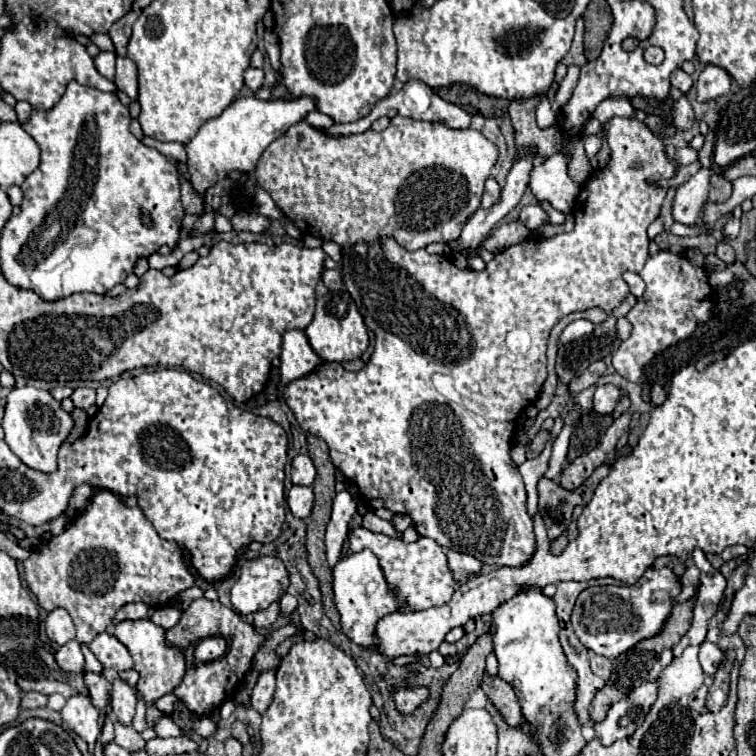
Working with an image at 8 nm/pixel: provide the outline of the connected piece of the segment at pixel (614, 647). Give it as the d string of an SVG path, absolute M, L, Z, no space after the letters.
M652 565L635 585L603 585L587 587L575 603L571 625L579 641L593 653L615 659L627 649L635 647L647 637L655 637L663 629L675 599L679 597L683 585L673 569L663 567L656 570Z

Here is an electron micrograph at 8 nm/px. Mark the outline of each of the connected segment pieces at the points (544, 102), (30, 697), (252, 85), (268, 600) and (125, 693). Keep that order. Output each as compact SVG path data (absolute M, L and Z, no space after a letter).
M547 97L541 99L539 105L535 107L535 117L537 117L537 125L539 125L541 129L555 125L555 113L553 113L553 109L551 109L551 101L549 101Z
M29 691L21 697L21 709L35 709L35 707L45 707L47 705L47 697L35 691Z
M249 67L249 69L243 73L243 79L245 79L245 85L255 93L255 91L261 89L261 85L263 85L263 71L261 71L261 69L255 69L255 67Z
M277 557L249 559L239 573L237 583L231 589L233 609L245 617L259 609L267 609L273 601L287 591L289 575L285 565Z
M121 679L113 681L113 693L111 693L111 709L113 709L113 717L123 723L123 725L131 725L131 719L135 715L135 691L131 685L123 683Z

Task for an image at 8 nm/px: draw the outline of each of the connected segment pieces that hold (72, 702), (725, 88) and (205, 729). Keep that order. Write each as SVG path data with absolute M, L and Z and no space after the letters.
M83 693L71 695L61 709L63 723L67 723L69 729L73 729L77 735L81 735L89 745L97 741L101 733L99 725L99 711L93 707L91 699Z
M707 65L699 79L697 79L697 101L711 101L717 99L721 95L727 95L731 89L731 77L727 75L725 69L717 67L717 65Z
M196 717L193 731L204 738L211 737L216 731L216 724L209 717Z

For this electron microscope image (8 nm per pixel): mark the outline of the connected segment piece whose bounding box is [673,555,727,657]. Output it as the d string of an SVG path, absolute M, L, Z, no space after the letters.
M705 555L699 561L695 561L695 565L701 571L699 597L697 597L697 605L695 605L695 615L693 615L691 629L673 647L673 655L675 657L679 657L679 653L683 653L683 649L687 649L689 645L701 645L705 641L709 619L717 613L717 607L719 607L719 603L723 599L723 591L727 587L725 577L717 569L711 567L711 563L705 559Z

